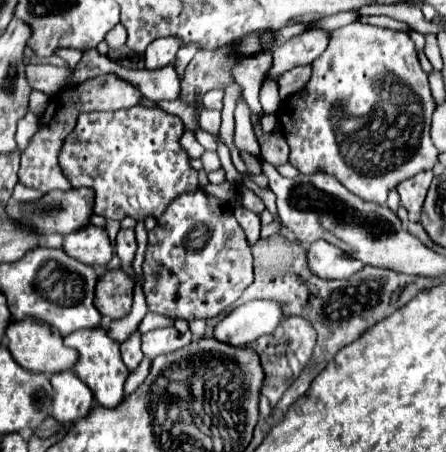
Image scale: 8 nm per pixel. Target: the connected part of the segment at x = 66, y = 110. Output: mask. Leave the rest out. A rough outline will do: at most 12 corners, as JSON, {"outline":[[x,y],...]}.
{"outline":[[113,73],[51,95],[21,155],[19,183],[71,189],[57,155],[83,111],[141,105]]}

